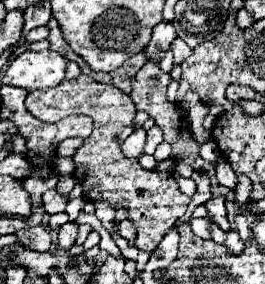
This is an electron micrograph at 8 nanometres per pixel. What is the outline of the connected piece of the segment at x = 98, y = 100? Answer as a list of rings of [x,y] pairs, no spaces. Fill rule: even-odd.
[[[81,75],[79,79],[65,79],[61,85],[49,91],[31,91],[25,99],[27,109],[43,121],[57,121],[65,115],[85,113],[93,119],[93,133],[83,141],[83,145],[75,151],[75,181],[83,187],[83,199],[87,201],[103,201],[107,205],[123,205],[127,209],[127,217],[133,221],[137,237],[135,247],[143,251],[153,251],[169,227],[177,223],[179,217],[185,215],[189,197],[179,191],[179,185],[173,175],[161,171],[149,171],[139,165],[139,159],[125,157],[121,145],[127,135],[131,135],[135,105],[127,93],[117,89],[113,83],[105,85],[95,81],[93,77]]]

